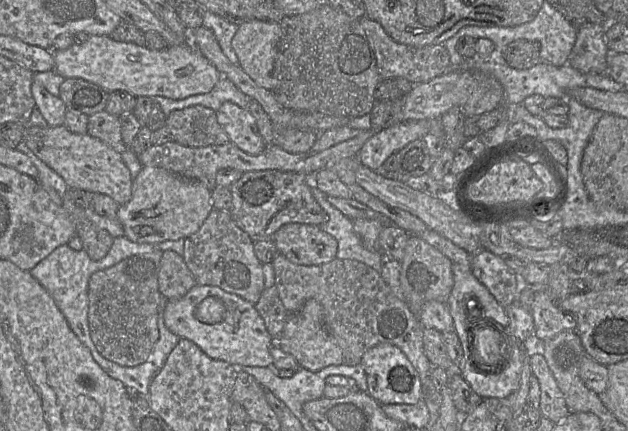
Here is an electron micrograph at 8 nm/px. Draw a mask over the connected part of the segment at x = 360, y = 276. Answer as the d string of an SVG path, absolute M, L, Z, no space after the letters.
M277 253L272 260L275 274L275 286L282 304L289 314L299 312L309 299L318 301L323 307L323 326L326 332L341 348L343 365L358 365L364 353L381 343L397 346L409 359L416 369L422 384L422 397L424 394L438 391L431 380L430 363L424 352L423 326L403 298L394 295L390 287L381 277L381 274L370 266L351 259L334 258L321 265L298 265L289 261L281 253Z

